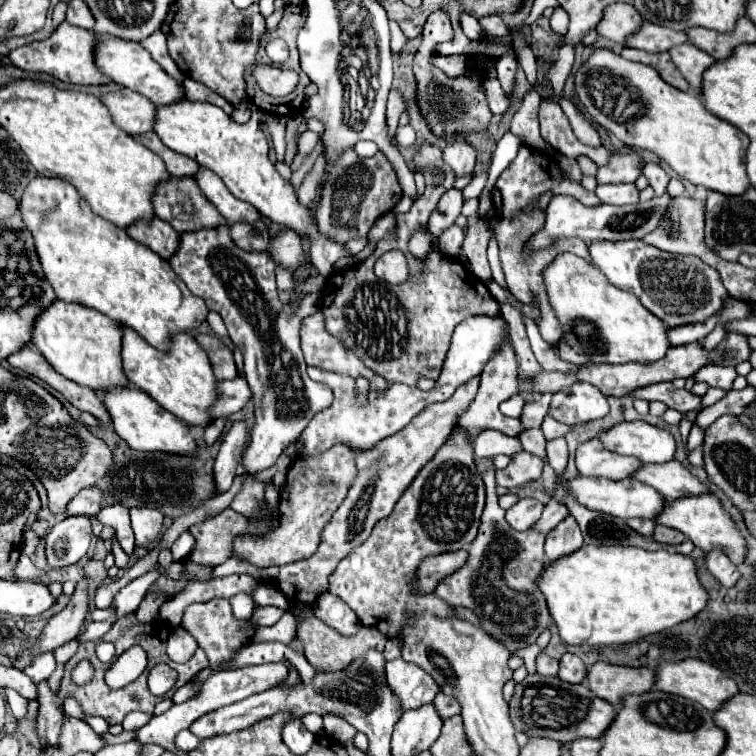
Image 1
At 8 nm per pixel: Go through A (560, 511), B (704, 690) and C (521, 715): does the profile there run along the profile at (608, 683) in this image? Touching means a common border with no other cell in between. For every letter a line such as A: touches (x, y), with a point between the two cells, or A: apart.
A: apart
B: touches (655, 677)
C: touches (599, 697)

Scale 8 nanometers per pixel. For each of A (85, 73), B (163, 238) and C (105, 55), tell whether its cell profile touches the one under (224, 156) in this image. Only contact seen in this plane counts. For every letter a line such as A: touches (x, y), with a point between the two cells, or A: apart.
A: apart
B: apart
C: touches (172, 103)

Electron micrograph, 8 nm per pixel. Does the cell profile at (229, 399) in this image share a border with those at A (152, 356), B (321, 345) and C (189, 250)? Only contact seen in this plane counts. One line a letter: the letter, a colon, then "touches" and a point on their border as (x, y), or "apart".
A: touches (215, 400)
B: apart
C: touches (248, 387)

